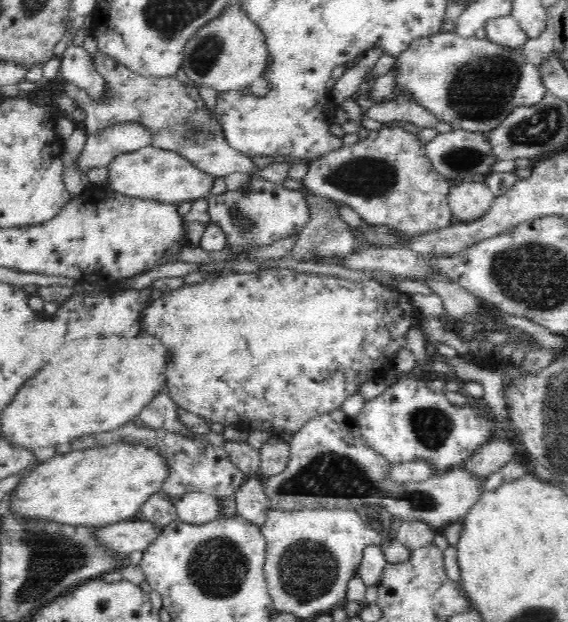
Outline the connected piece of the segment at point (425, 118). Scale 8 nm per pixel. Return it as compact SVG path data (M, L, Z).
M397 97L390 101L387 100L382 104L373 104L369 108L365 109L366 117L373 119L373 121L408 121L427 129L433 129L440 122L436 119L434 113L423 108L415 99L407 99L407 97Z

